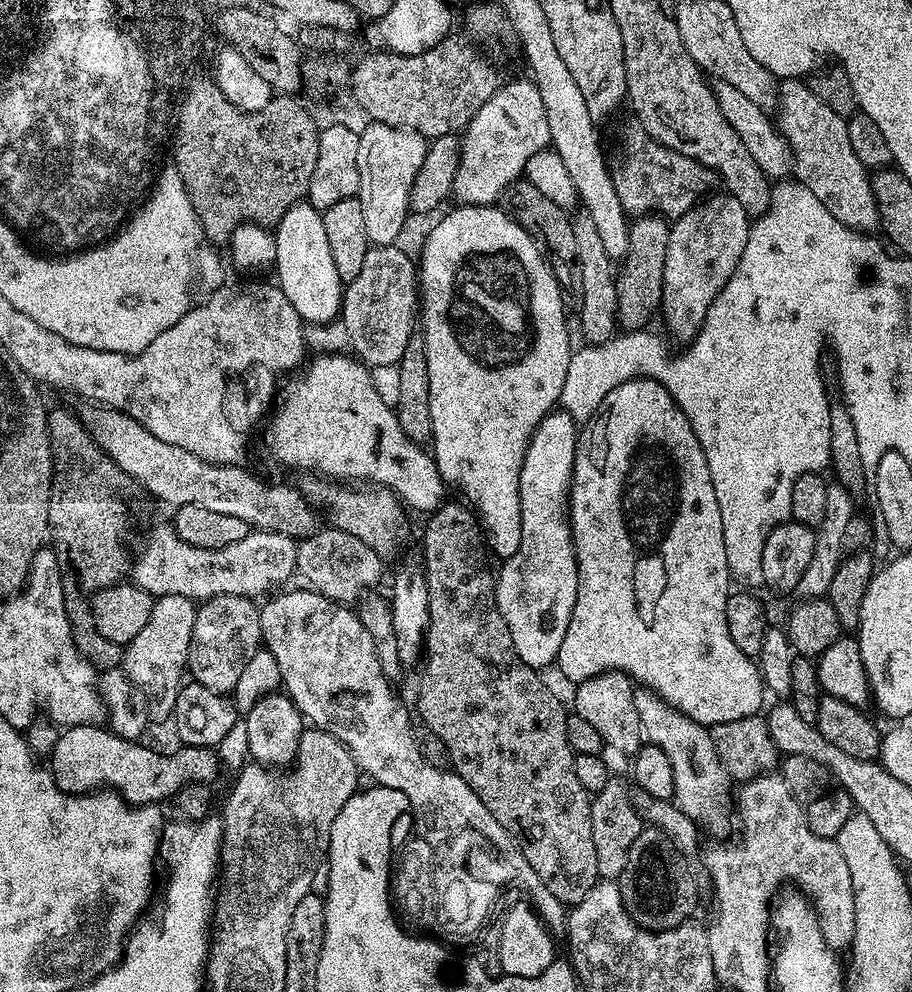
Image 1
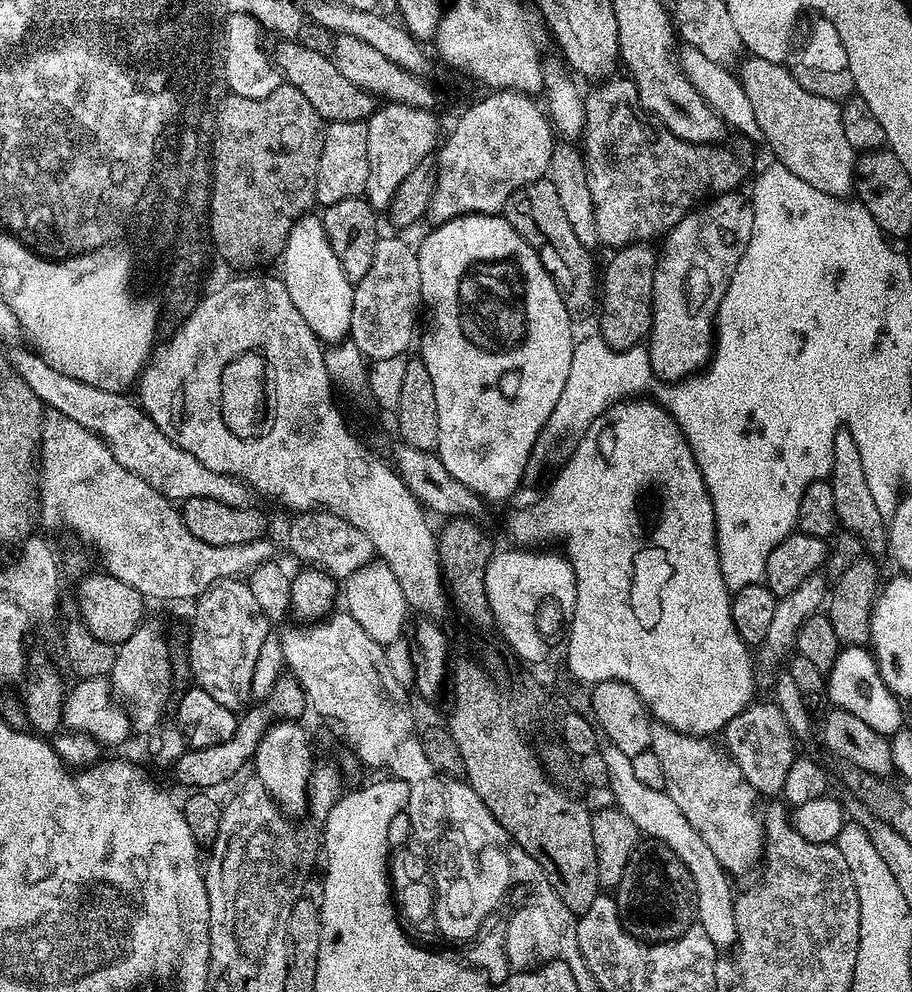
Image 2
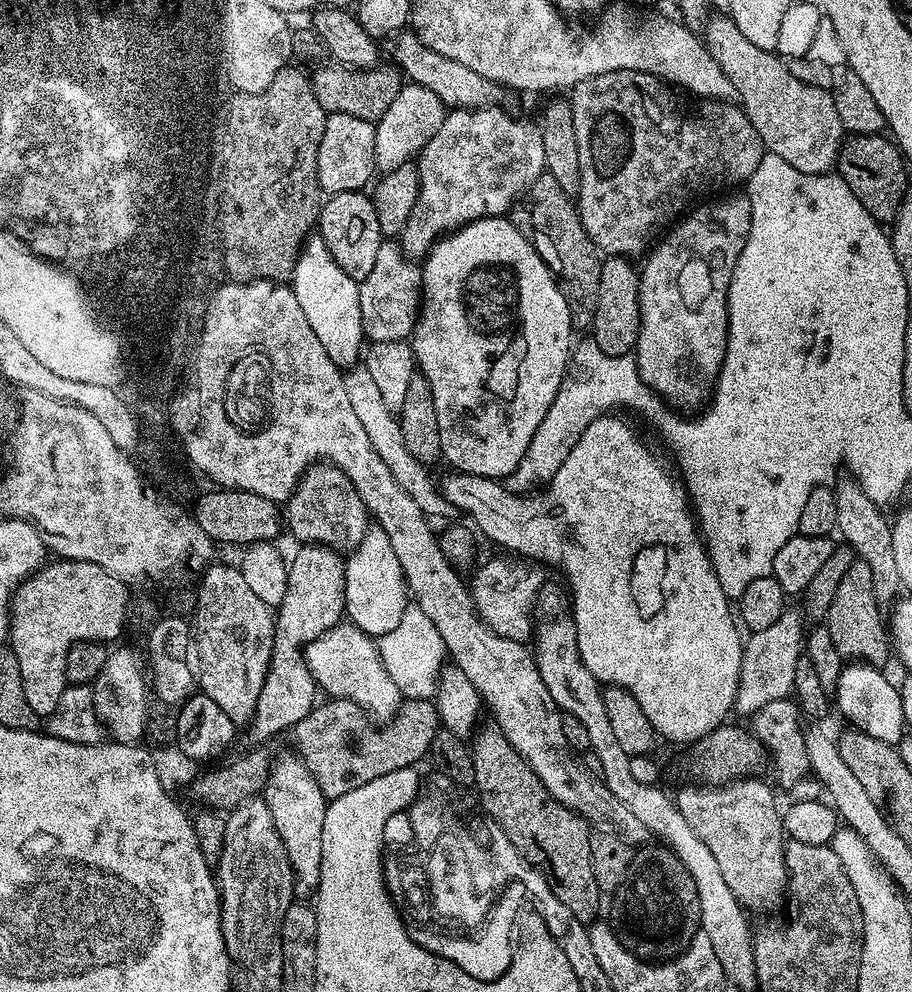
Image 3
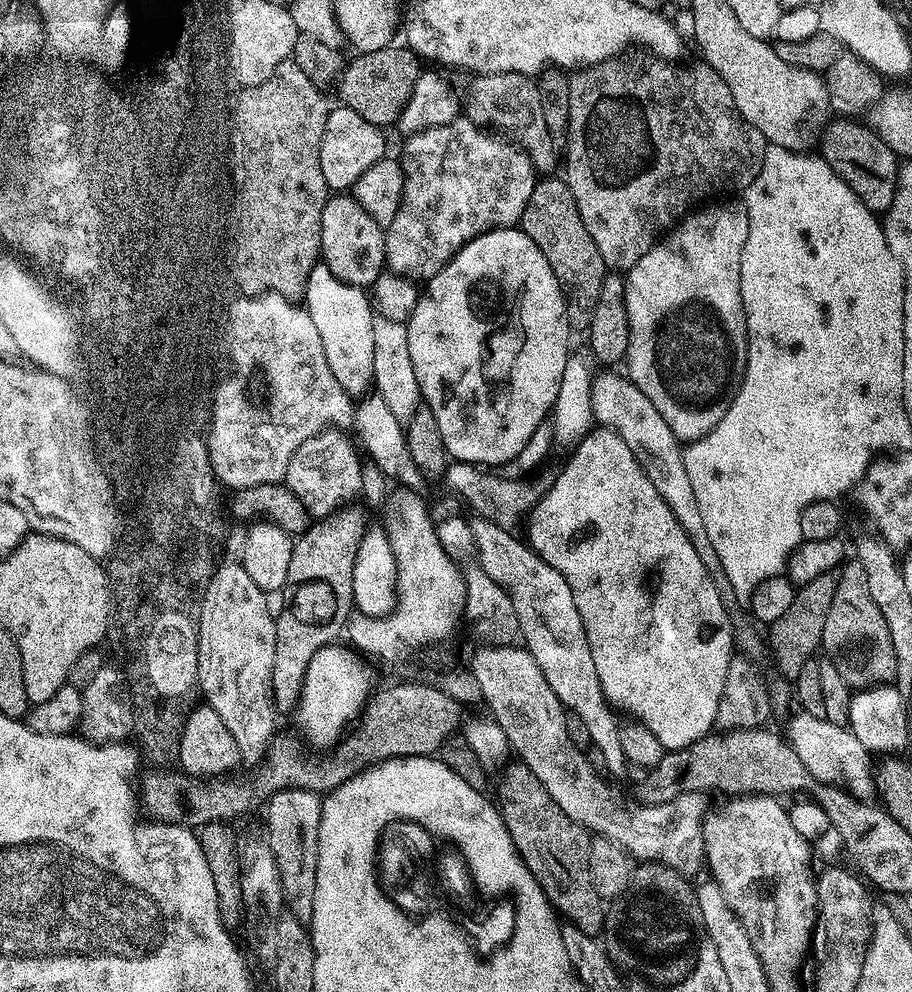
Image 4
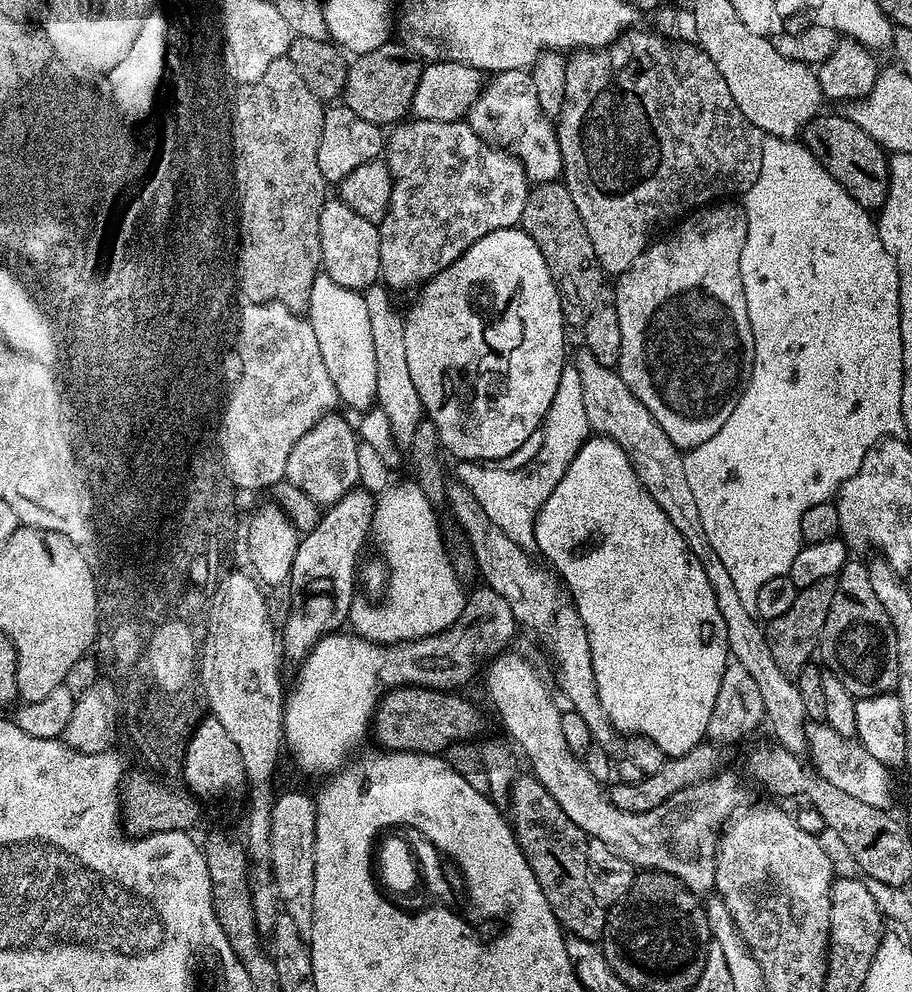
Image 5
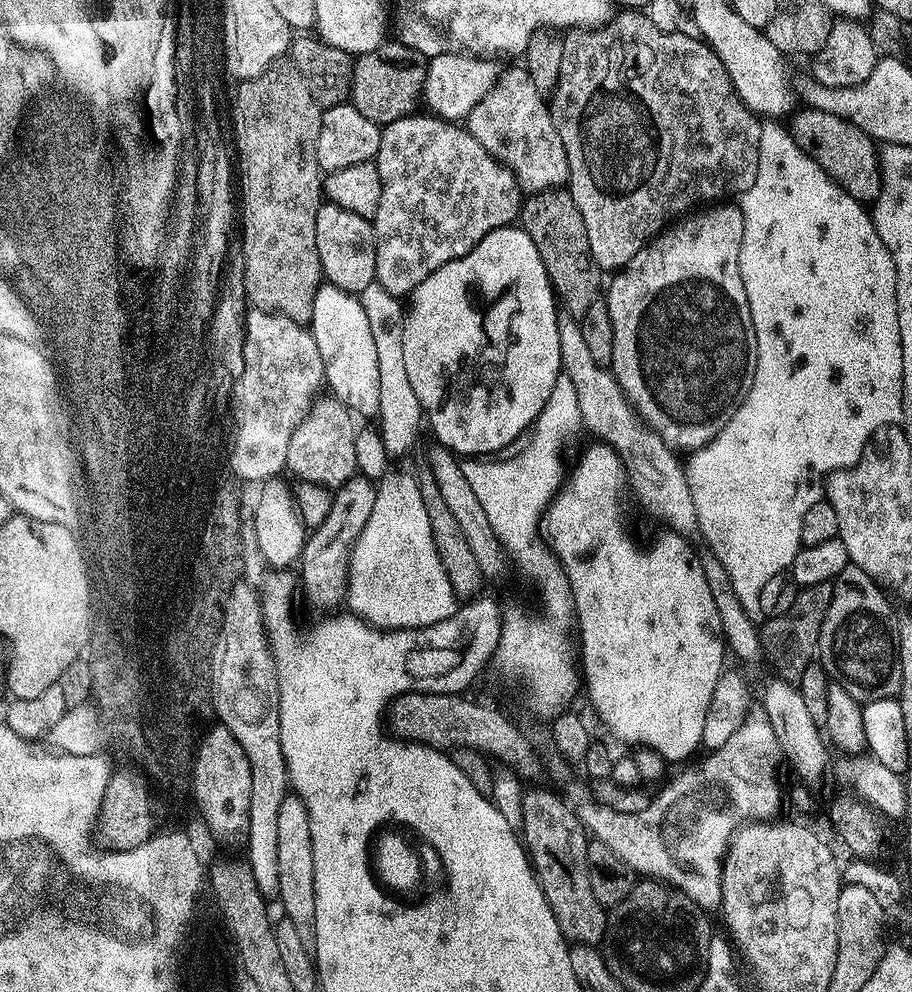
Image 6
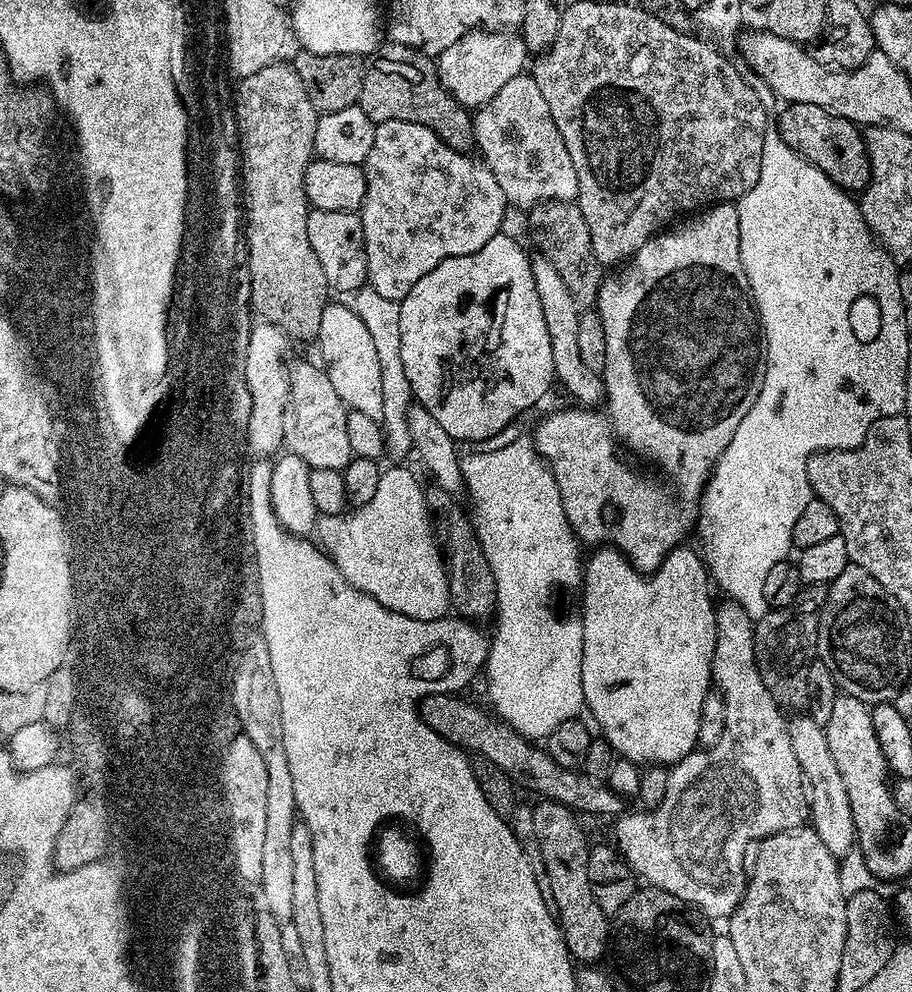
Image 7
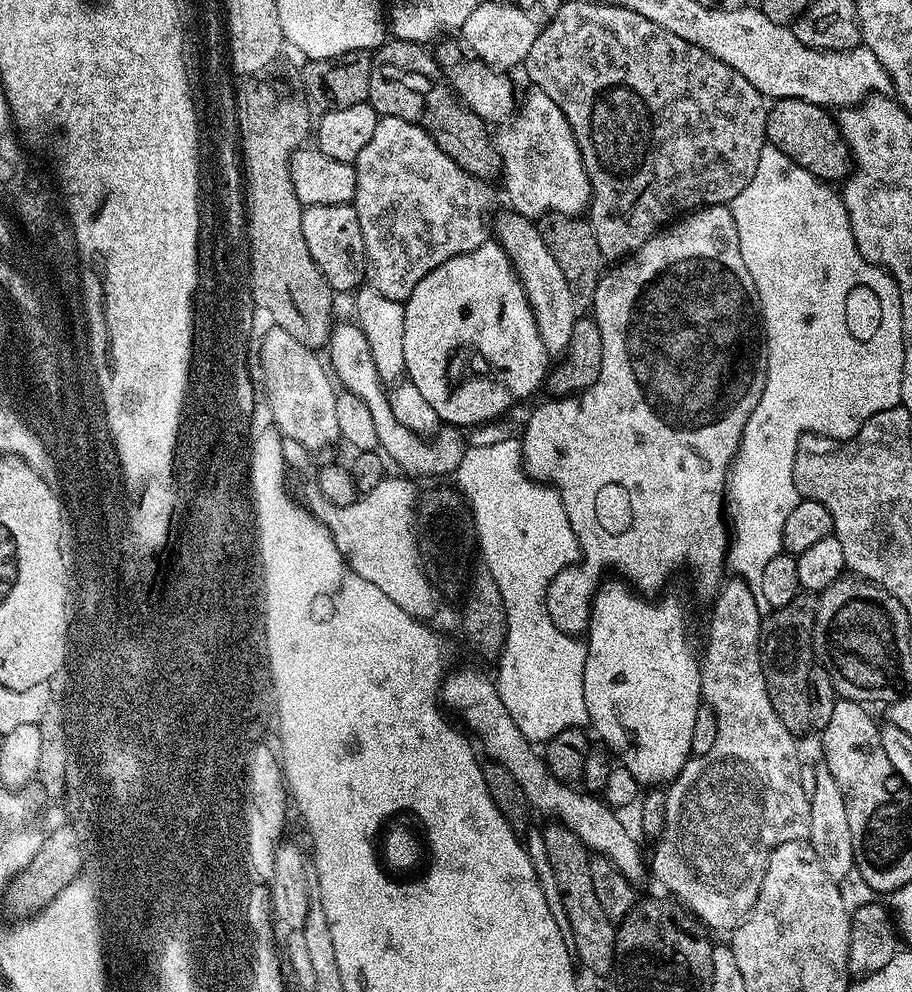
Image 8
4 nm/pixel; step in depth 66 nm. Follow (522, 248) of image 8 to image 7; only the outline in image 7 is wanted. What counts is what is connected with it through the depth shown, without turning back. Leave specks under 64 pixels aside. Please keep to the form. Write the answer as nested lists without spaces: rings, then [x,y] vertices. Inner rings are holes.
[[[539,254],[531,257],[534,286],[538,286],[538,300],[542,302],[542,316],[546,318],[546,330],[550,333],[550,354],[554,354],[555,379],[561,384],[575,403],[580,406],[596,406],[605,399],[604,382],[599,372],[586,370],[586,362],[582,362],[582,354],[578,350],[578,322],[581,309],[576,307],[574,298],[570,298],[570,290],[566,290],[566,282],[558,275],[558,270],[546,262]]]

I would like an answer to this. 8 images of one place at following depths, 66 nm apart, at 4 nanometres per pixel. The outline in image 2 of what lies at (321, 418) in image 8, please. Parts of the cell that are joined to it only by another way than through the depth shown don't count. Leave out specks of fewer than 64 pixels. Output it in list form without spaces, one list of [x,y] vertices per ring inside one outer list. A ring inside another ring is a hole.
[[[304,510],[292,520],[288,528],[288,544],[298,559],[305,565],[315,566],[327,572],[337,581],[347,581],[359,568],[373,563],[374,549],[366,534],[348,521],[339,519],[331,512],[323,510]]]

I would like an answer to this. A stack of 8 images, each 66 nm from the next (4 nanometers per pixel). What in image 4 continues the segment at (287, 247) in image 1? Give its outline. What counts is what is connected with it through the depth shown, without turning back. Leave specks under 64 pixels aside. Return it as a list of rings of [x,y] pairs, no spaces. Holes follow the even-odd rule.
[[[317,262],[304,286],[302,304],[314,318],[322,350],[326,350],[326,363],[338,378],[338,386],[353,398],[362,396],[373,385],[374,309],[369,293],[334,278],[324,263]]]

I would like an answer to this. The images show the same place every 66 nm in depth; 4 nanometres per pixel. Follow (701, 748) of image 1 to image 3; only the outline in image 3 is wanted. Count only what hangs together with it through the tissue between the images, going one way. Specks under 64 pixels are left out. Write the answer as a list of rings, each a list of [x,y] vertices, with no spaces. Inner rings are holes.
[[[745,778],[733,780],[730,784],[719,786],[692,786],[684,788],[680,793],[675,793],[676,808],[682,810],[682,818],[690,822],[694,834],[706,842],[710,854],[722,869],[722,879],[730,890],[734,890],[734,898],[740,903],[741,908],[776,908],[786,900],[788,887],[788,867],[784,861],[786,847],[786,833],[781,809],[776,809],[776,796],[772,793],[771,783],[763,784],[760,778]]]

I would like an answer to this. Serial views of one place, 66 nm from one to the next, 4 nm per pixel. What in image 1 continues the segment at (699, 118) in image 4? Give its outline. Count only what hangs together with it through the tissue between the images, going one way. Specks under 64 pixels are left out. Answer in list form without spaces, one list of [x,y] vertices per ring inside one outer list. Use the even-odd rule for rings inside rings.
[[[633,126],[620,140],[620,165],[615,165],[612,182],[621,205],[629,217],[657,215],[675,218],[686,214],[709,195],[708,188],[718,184],[714,170],[699,164],[692,156],[683,156],[662,146],[643,128]]]

